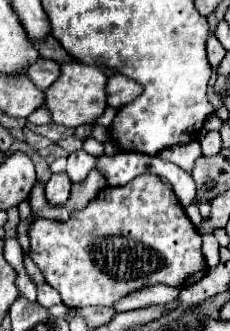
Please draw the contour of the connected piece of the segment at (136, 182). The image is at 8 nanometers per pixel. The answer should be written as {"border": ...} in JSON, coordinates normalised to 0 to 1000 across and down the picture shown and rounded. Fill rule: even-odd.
{"border":[[[604,529],[604,541],[578,541],[570,553],[535,559],[535,565],[457,565],[422,583],[422,595],[404,607],[387,607],[387,619],[352,637],[317,637],[300,650],[291,668],[248,668],[248,662],[196,662],[196,656],[161,656],[135,680],[126,680],[126,728],[135,728],[135,764],[126,776],[170,801],[170,813],[187,819],[196,849],[257,879],[274,915],[309,934],[352,934],[352,927],[396,927],[396,921],[491,921],[517,903],[552,897],[561,885],[648,867],[648,861],[752,861],[752,867],[822,867],[839,855],[857,855],[865,843],[891,837],[900,825],[900,795],[891,776],[874,764],[874,710],[857,704],[848,680],[822,668],[822,656],[804,650],[796,619],[778,613],[778,601],[761,601],[761,583],[743,577],[735,559],[717,559],[683,529]]]}

